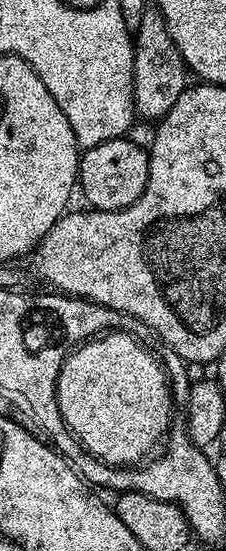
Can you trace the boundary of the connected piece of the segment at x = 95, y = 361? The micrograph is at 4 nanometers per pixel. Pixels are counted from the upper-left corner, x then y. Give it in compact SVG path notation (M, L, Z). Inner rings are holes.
M128 333L105 334L81 343L64 359L56 381L56 402L64 423L85 451L108 465L139 465L165 434L172 418L168 414L167 390L156 363L136 346Z

